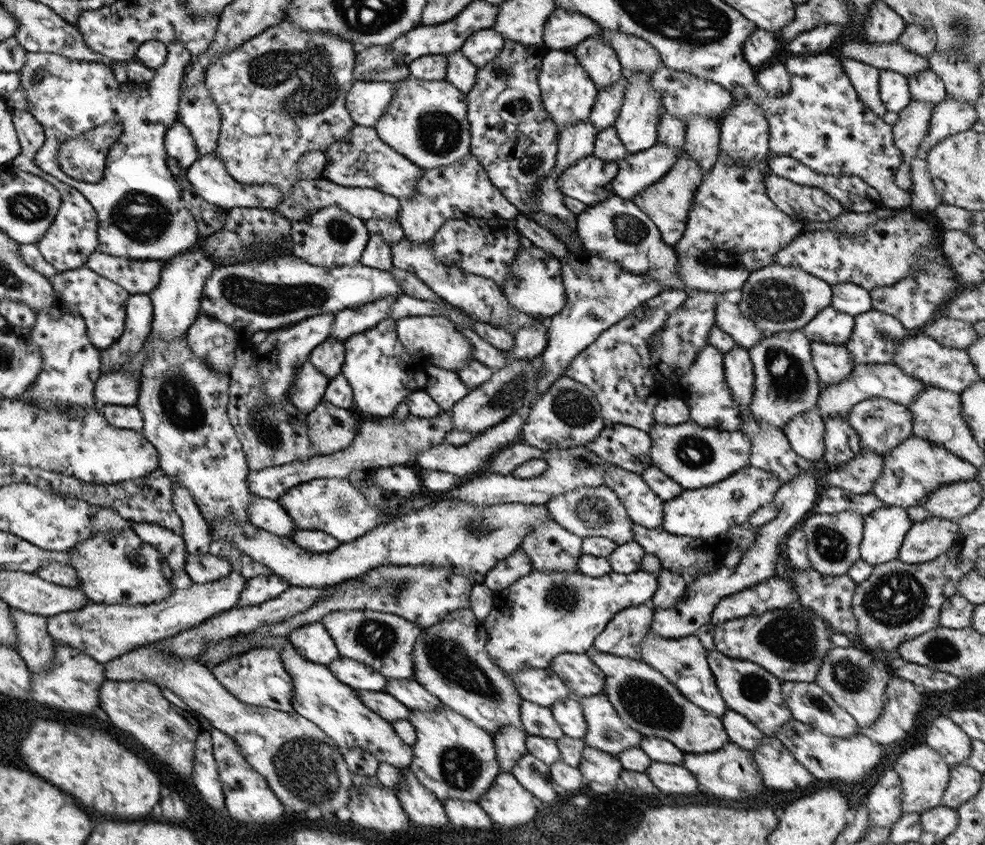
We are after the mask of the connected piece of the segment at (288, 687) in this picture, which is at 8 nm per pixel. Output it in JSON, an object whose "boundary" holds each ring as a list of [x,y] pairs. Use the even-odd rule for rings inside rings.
{"boundary":[[[275,649],[251,650],[225,660],[210,669],[215,680],[237,700],[249,706],[295,713],[292,707],[293,685]]]}

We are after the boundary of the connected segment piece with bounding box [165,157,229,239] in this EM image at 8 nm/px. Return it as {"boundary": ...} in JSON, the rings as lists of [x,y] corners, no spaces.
{"boundary":[[[165,157],[165,165],[180,186],[181,202],[193,217],[200,239],[217,232],[224,225],[229,210],[205,202],[186,180],[185,170],[179,168],[173,158]]]}

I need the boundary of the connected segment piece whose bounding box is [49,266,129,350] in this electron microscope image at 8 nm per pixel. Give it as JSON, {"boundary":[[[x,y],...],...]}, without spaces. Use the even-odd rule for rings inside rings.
{"boundary":[[[85,266],[57,273],[49,278],[49,282],[57,299],[63,300],[84,320],[87,338],[95,348],[106,349],[120,337],[124,329],[126,300],[129,295],[126,290]]]}

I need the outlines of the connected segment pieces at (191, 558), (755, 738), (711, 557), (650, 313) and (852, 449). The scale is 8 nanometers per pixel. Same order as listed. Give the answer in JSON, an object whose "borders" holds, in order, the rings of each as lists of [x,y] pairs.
{"borders":[[[[185,553],[184,571],[193,583],[209,584],[219,578],[227,578],[231,567],[229,562],[217,555]]],[[[725,709],[719,718],[727,733],[728,742],[736,744],[739,748],[752,751],[758,747],[759,741],[765,736],[744,716],[737,714],[737,711]]],[[[635,523],[631,525],[632,541],[640,544],[644,553],[656,556],[661,570],[671,570],[673,573],[683,574],[684,577],[687,574],[694,574],[694,572],[702,572],[704,575],[709,570],[717,569],[719,566],[722,566],[721,560],[723,560],[727,552],[731,552],[736,546],[739,546],[739,550],[742,553],[747,552],[747,549],[753,544],[756,537],[756,530],[758,530],[758,527],[754,527],[749,523],[743,523],[739,526],[728,528],[720,535],[704,539],[690,536],[675,536],[665,532],[660,526],[649,529]]],[[[662,290],[653,298],[642,302],[636,313],[629,313],[626,318],[616,322],[615,325],[609,326],[589,345],[573,358],[563,374],[573,381],[579,382],[582,386],[587,387],[596,398],[600,408],[600,415],[607,424],[616,425],[624,424],[632,426],[637,430],[647,432],[649,427],[653,426],[653,409],[661,395],[648,381],[650,375],[650,353],[648,352],[648,338],[657,330],[662,328],[662,324],[667,317],[679,308],[679,305],[686,299],[685,291]]],[[[828,416],[824,420],[822,464],[835,468],[847,462],[861,449],[859,437],[853,427],[840,416]]]]}

